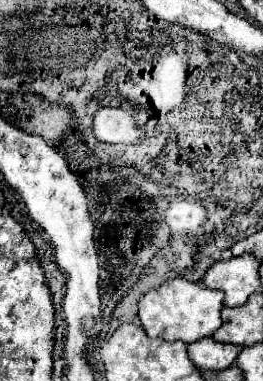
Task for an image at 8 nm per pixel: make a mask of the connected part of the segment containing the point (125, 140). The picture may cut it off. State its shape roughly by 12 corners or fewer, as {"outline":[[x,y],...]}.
{"outline":[[101,108],[95,138],[137,144],[145,132],[125,110]]}

